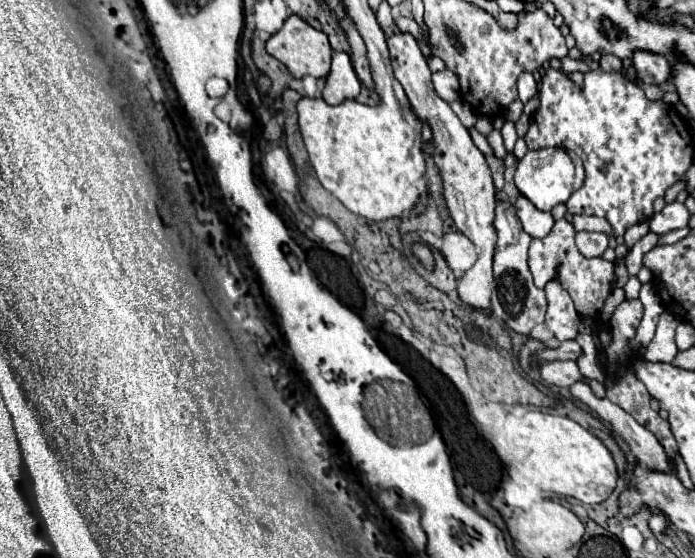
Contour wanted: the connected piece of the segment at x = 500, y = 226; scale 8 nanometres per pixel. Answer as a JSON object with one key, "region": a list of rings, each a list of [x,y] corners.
{"region":[[[497,201],[493,227],[497,231],[497,245],[495,245],[495,255],[493,255],[493,297],[491,297],[493,305],[491,305],[491,311],[509,329],[529,337],[533,327],[537,323],[543,323],[545,311],[547,311],[545,291],[533,285],[533,277],[531,277],[529,263],[527,263],[527,251],[529,251],[531,237],[523,231],[523,227],[515,215],[513,203],[507,203],[507,201]]]}

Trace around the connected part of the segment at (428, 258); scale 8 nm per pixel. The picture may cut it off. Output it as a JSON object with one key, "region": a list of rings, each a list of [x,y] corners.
{"region":[[[423,241],[413,243],[413,245],[411,245],[411,251],[413,251],[413,255],[419,259],[419,263],[421,263],[427,271],[433,271],[433,269],[435,269],[435,257],[433,257],[433,251],[431,251]]]}

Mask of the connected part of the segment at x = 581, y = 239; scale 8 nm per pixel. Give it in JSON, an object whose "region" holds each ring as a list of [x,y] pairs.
{"region":[[[577,233],[577,249],[583,257],[601,257],[607,249],[607,241],[609,237],[603,233]]]}

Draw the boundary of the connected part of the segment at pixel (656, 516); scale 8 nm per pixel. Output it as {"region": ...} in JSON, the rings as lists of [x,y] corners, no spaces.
{"region":[[[652,513],[649,527],[655,534],[663,533],[667,527],[667,518],[661,513]]]}

